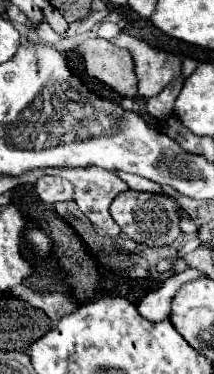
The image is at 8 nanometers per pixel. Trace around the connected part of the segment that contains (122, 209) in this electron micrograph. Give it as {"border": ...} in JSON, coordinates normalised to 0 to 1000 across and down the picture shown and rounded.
{"border":[[[598,508],[589,519],[551,519],[514,551],[514,572],[561,604],[579,626],[598,626],[645,652],[692,658],[785,658],[804,652],[841,626],[841,583],[822,561],[822,540],[785,524],[748,519],[692,519],[692,513],[626,513]]]}

